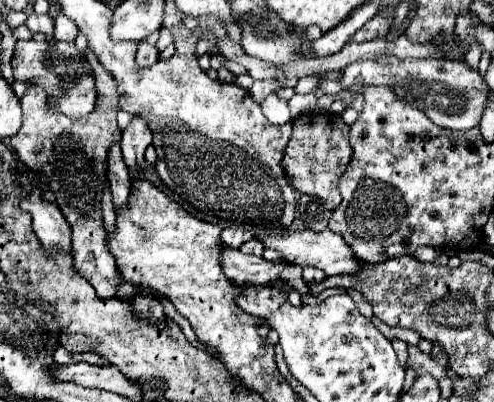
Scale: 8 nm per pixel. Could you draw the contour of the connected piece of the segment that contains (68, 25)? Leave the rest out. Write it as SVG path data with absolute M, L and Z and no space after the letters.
M59 9L57 17L55 17L55 31L53 31L55 39L57 39L57 41L73 43L75 37L77 37L77 33L79 33L79 31L77 31L77 25L73 25L73 21L71 21L69 17L65 17L65 15L61 13L61 9Z

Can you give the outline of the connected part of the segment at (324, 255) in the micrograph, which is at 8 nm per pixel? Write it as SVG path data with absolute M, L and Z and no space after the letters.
M331 229L325 231L285 231L283 235L259 235L259 239L265 243L265 247L279 251L287 257L289 263L295 263L299 267L317 267L323 269L327 275L355 275L363 269L363 263L355 257L349 245L345 245L345 239Z

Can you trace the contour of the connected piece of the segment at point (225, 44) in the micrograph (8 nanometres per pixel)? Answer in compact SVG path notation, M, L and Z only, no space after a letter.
M231 37L217 39L217 47L219 47L219 51L221 51L227 59L235 59L237 55L243 55L243 49L241 49Z

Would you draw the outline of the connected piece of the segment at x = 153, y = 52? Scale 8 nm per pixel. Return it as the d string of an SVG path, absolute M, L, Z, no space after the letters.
M141 43L141 45L137 47L137 57L135 57L135 63L137 63L137 67L139 67L139 69L151 67L157 59L159 59L159 51L157 51L153 45Z

